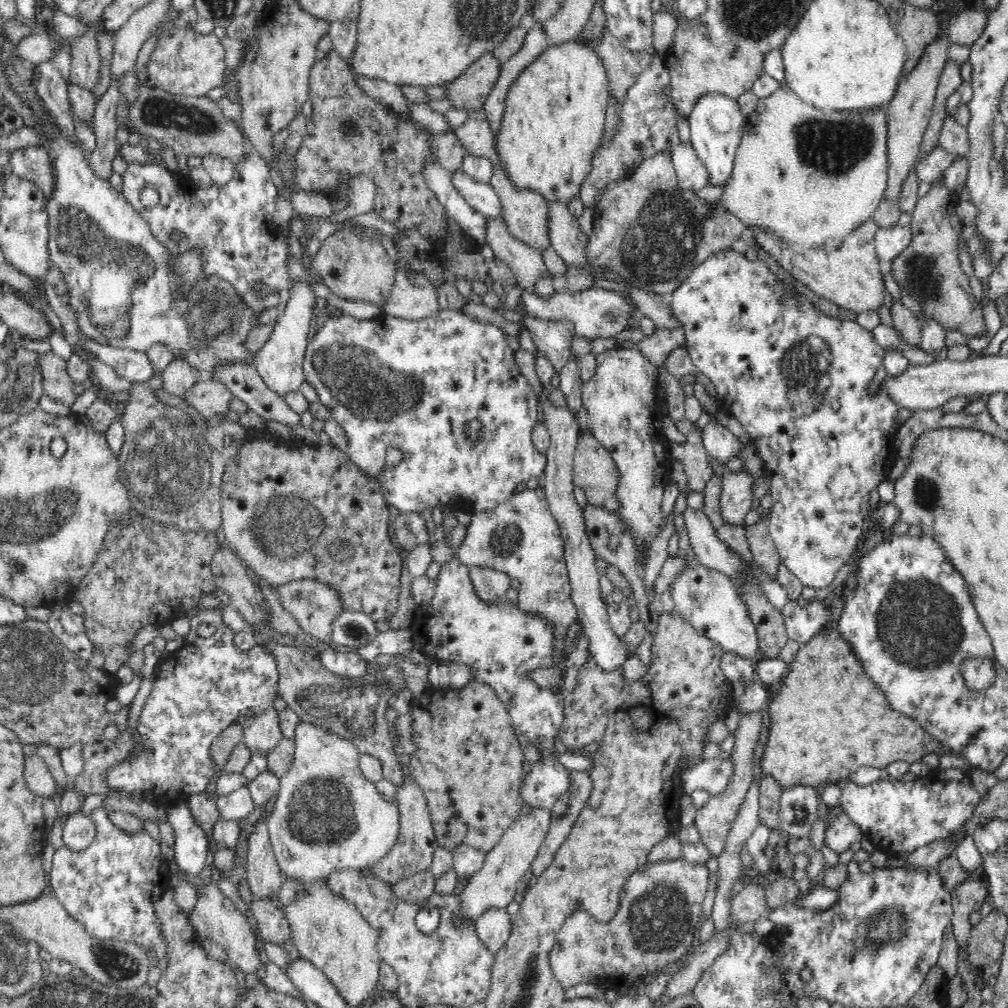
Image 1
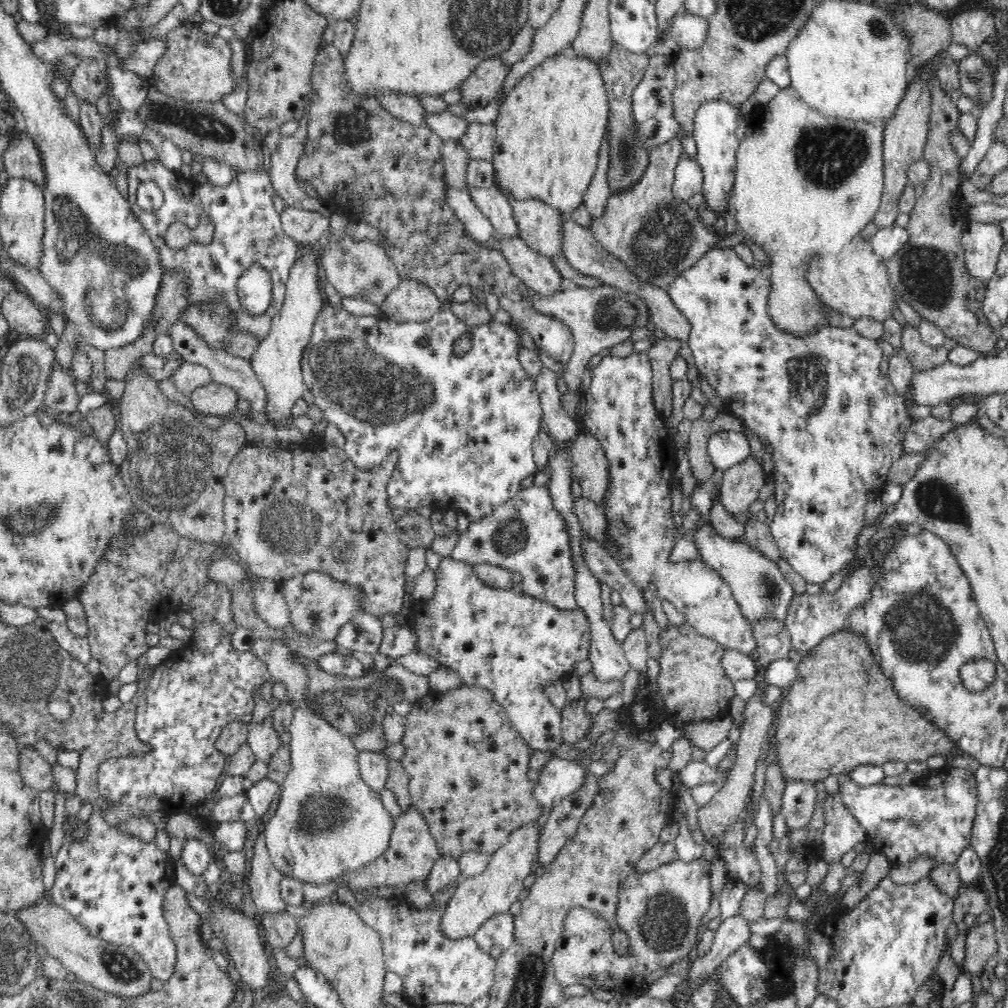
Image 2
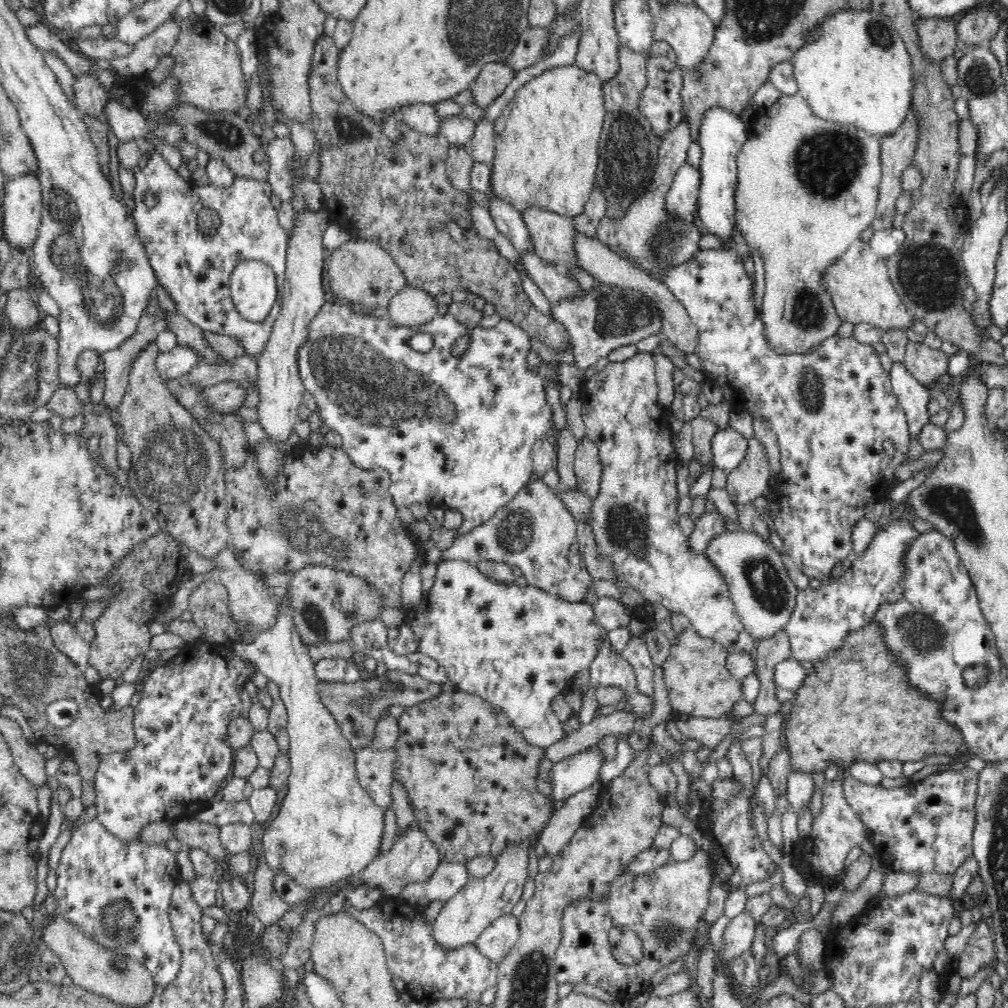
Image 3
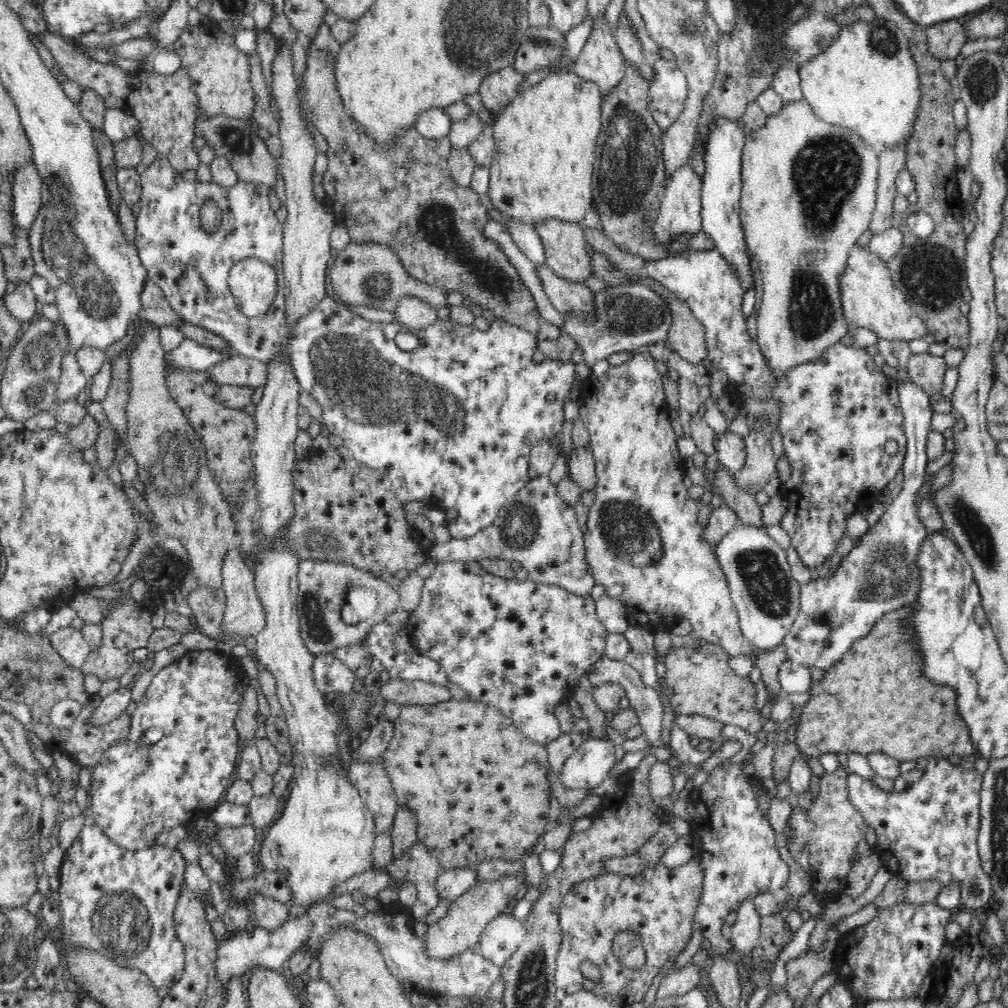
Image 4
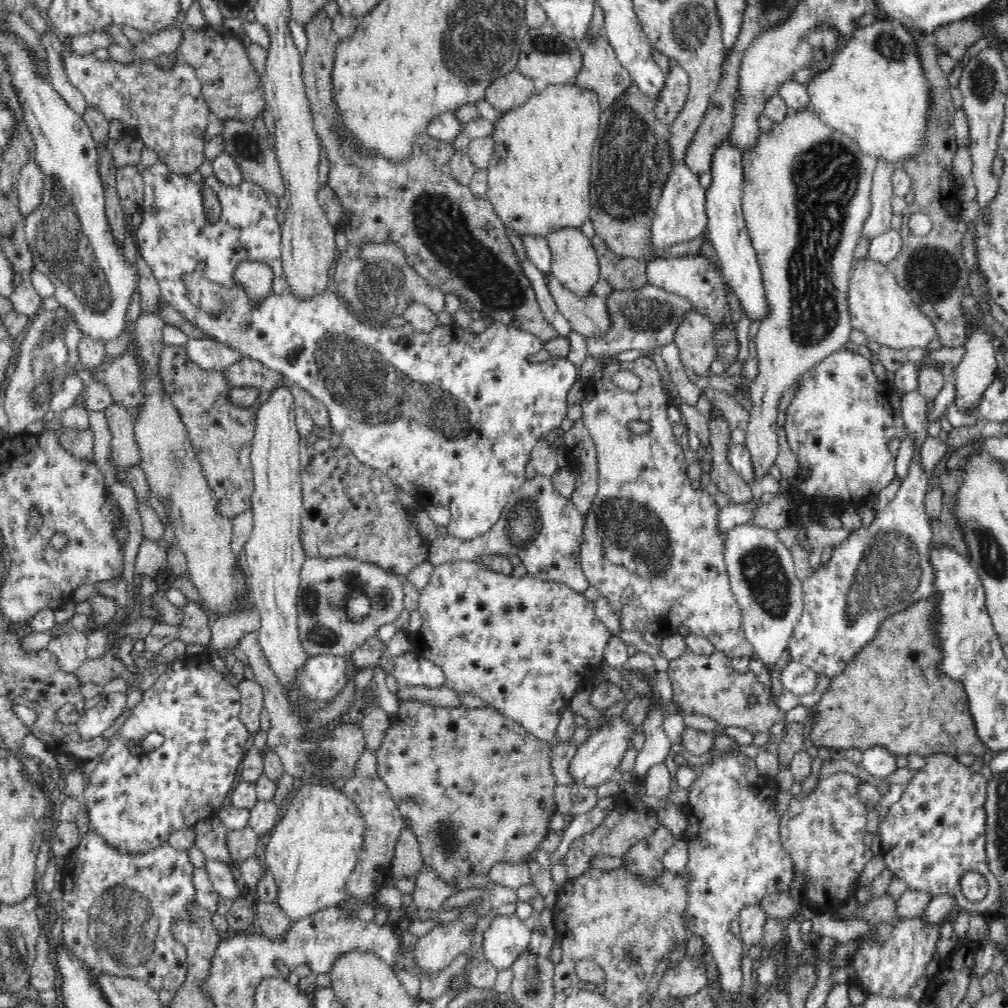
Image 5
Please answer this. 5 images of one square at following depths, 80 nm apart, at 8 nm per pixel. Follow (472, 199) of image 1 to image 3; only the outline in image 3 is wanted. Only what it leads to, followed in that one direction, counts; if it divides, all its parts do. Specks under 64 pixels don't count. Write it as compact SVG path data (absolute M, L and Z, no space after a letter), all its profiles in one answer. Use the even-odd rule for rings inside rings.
M491 191L487 195L490 198L488 212L498 227L498 233L506 236L519 252L533 252L534 245L530 241L530 233L522 219L522 214Z

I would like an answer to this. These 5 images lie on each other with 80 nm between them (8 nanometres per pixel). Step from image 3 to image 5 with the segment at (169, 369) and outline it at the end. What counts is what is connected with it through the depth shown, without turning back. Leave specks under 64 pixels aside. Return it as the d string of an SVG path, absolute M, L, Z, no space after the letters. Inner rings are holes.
M192 339L184 344L188 357L198 366L206 370L224 368L246 358L238 350L222 344L217 340Z

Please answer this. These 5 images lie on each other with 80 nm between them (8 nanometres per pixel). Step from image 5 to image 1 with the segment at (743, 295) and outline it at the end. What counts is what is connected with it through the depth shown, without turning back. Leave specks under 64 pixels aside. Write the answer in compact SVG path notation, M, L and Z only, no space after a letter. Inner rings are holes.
M702 94L694 104L689 115L690 143L698 158L709 174L709 184L726 184L733 170L733 162L742 134L746 127L746 118L740 113L738 101L725 94Z

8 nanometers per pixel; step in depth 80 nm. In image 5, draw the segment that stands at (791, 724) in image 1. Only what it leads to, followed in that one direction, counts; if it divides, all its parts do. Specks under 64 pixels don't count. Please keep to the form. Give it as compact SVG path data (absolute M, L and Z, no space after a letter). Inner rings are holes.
M930 596L928 599L919 600L906 608L906 610L896 612L888 616L886 620L883 620L878 628L876 638L868 642L868 644L846 664L844 670L831 677L829 689L823 693L820 701L811 708L811 721L813 722L811 725L811 735L809 736L809 740L806 741L806 744L812 744L816 746L816 748L836 748L836 750L840 752L849 748L858 748L864 752L871 747L880 746L888 749L895 757L898 755L908 757L909 753L919 753L922 756L939 753L960 756L961 754L973 753L975 757L980 759L986 752L988 753L988 747L980 741L980 737L978 737L978 733L976 733L974 717L972 717L970 707L968 707L966 702L966 691L964 691L962 683L947 677L944 673L938 672L938 666L940 666L939 659L941 658L942 651L940 651L940 647L938 647L938 637L936 637L936 629L934 629L936 621L934 621L934 618L936 618L936 597Z

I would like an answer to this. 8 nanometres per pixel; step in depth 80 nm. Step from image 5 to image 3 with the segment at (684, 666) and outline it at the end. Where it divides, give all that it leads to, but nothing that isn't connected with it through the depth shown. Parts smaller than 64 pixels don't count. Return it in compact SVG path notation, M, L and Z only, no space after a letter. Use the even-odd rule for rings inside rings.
M692 627L678 636L677 643L671 646L669 656L662 666L669 704L673 710L692 717L721 715L737 722L739 717L732 715L732 710L736 702L743 698L742 681L732 677L726 667L729 652L715 640L699 635Z

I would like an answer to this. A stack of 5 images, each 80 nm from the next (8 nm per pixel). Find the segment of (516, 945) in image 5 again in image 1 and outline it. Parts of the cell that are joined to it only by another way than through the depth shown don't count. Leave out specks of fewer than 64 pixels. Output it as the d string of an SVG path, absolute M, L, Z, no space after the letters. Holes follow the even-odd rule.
M494 908L476 920L474 925L477 937L495 955L510 936L511 916L506 909Z

